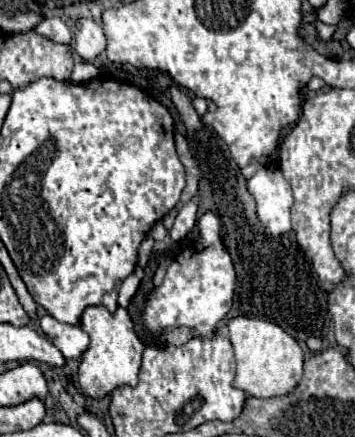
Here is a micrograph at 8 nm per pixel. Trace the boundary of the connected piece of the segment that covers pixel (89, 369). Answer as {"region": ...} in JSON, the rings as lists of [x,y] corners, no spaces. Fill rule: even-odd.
{"region":[[[92,305],[82,311],[80,327],[90,337],[88,351],[84,351],[84,355],[80,357],[80,367],[78,367],[78,381],[82,391],[94,399],[100,399],[112,393],[120,385],[134,387],[138,383],[144,345],[134,333],[134,325],[130,321],[128,311],[124,307],[118,307],[114,313],[110,313],[106,307]]]}

